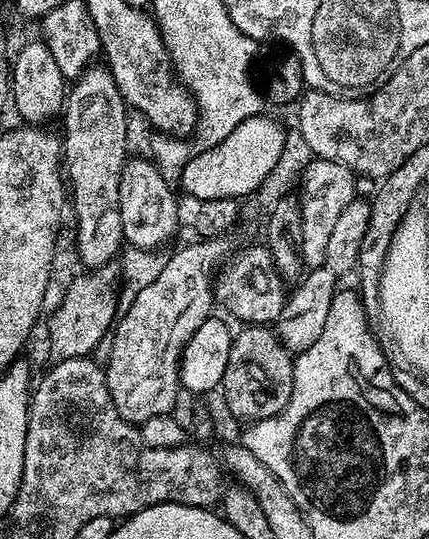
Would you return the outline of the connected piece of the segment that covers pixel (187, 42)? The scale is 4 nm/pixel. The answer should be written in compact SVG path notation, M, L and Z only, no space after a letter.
M231 18L229 21L222 21L218 29L199 29L198 25L166 29L166 35L162 38L163 43L166 44L171 58L181 65L182 73L185 73L192 101L197 109L197 121L192 133L194 148L186 142L186 139L179 139L174 135L155 136L152 161L157 166L157 172L163 182L178 183L182 168L188 164L196 150L220 144L240 126L240 123L263 112L263 94L259 90L257 93L253 83L250 82L250 64L254 61L256 41L250 37L246 41L238 41L238 37L243 35L244 31L240 31Z

